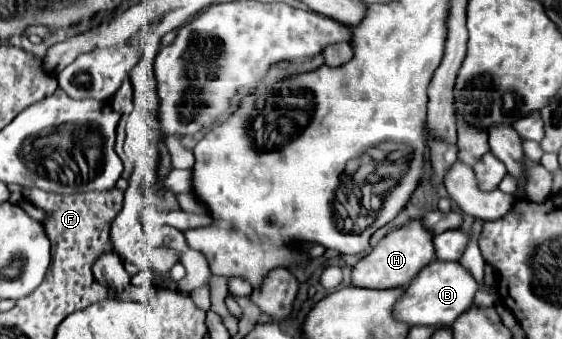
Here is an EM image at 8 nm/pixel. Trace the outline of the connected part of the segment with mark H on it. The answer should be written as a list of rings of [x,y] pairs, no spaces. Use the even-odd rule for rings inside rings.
[[[413,220],[407,226],[387,234],[379,246],[367,254],[351,274],[351,280],[359,288],[395,288],[395,286],[407,286],[423,266],[427,266],[435,258],[435,246],[433,246],[433,234],[425,230],[423,220]]]

